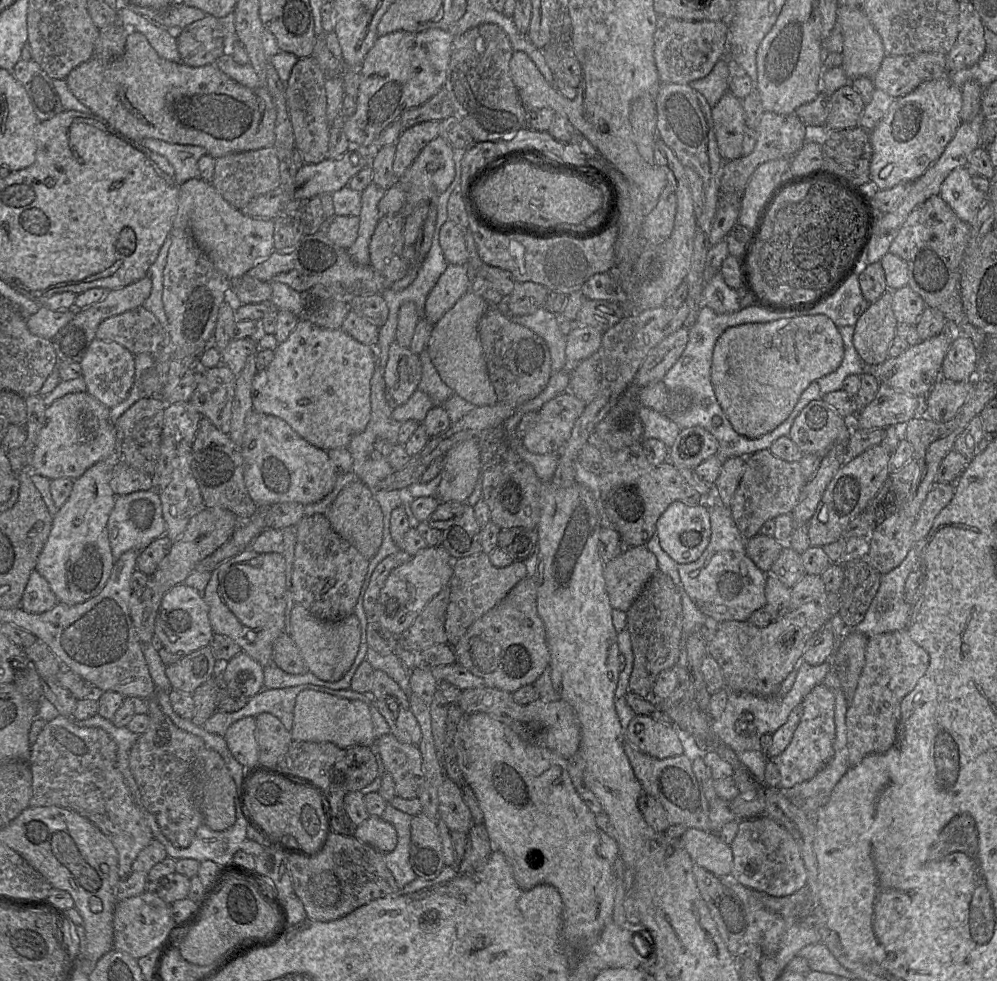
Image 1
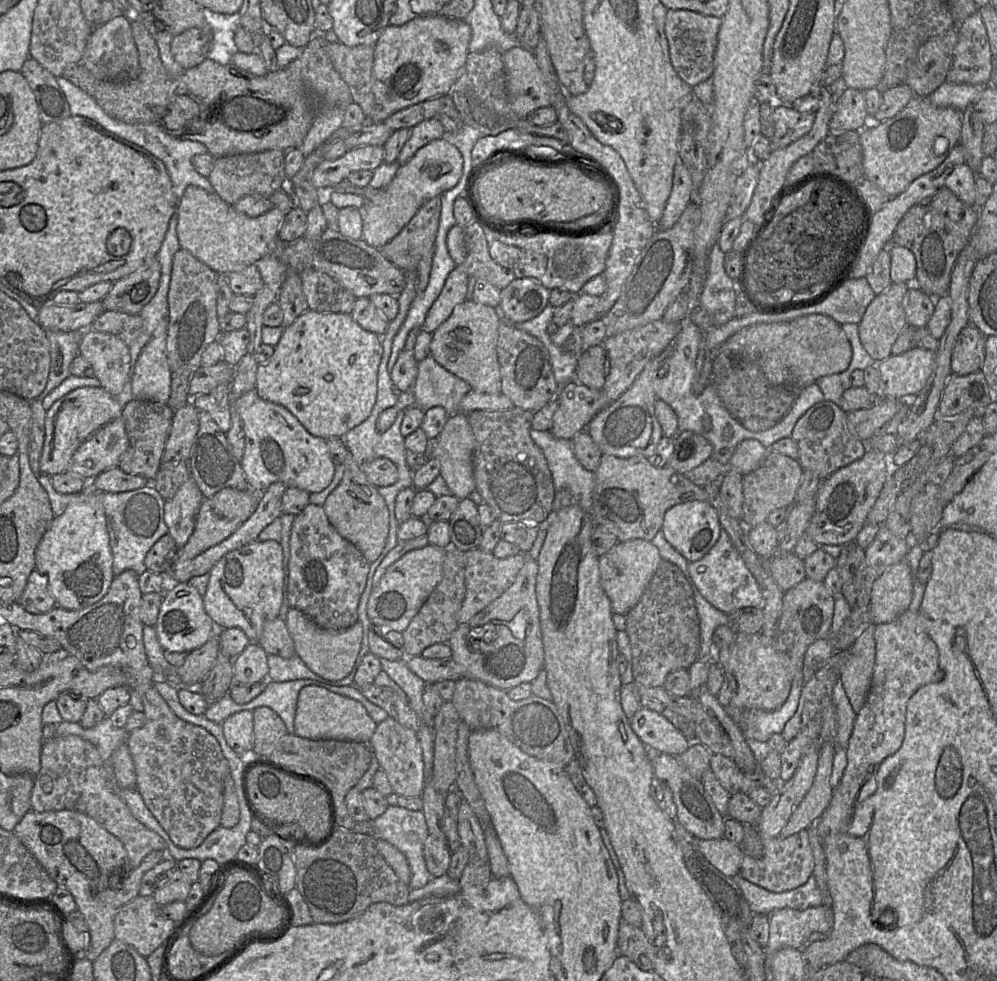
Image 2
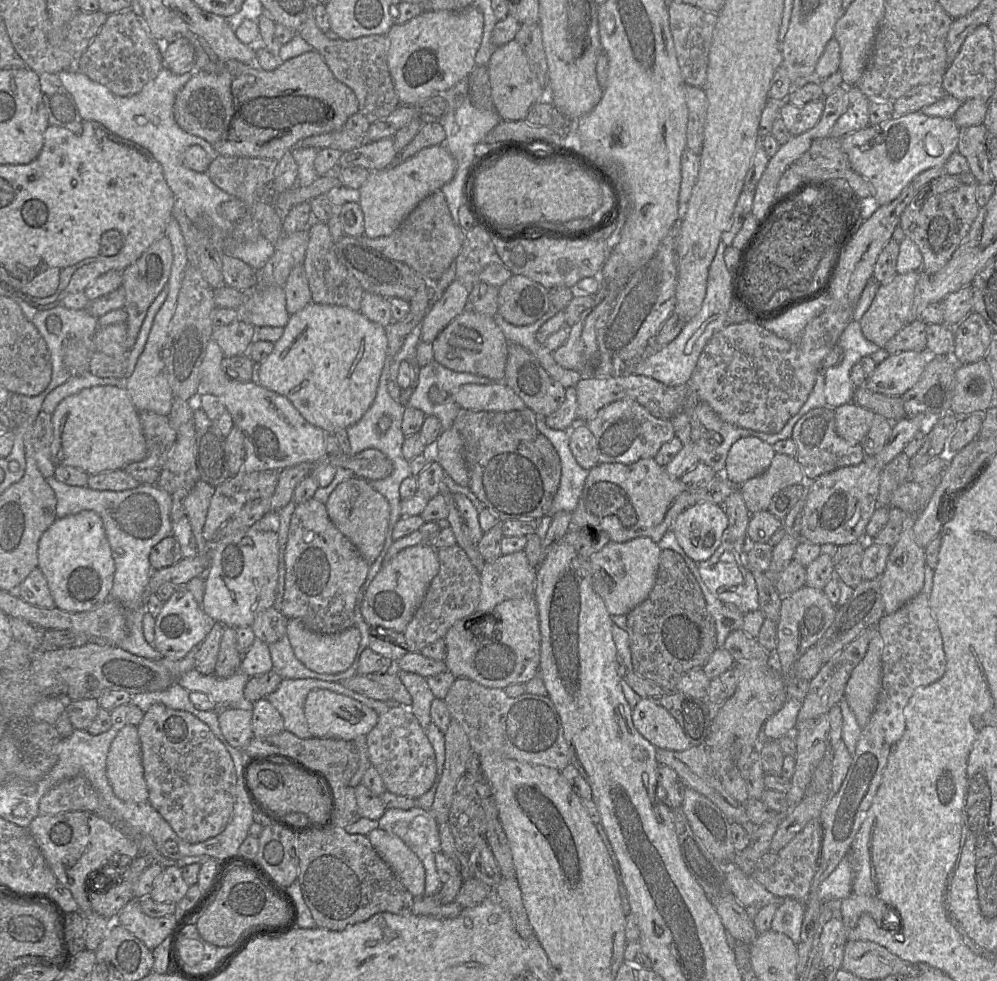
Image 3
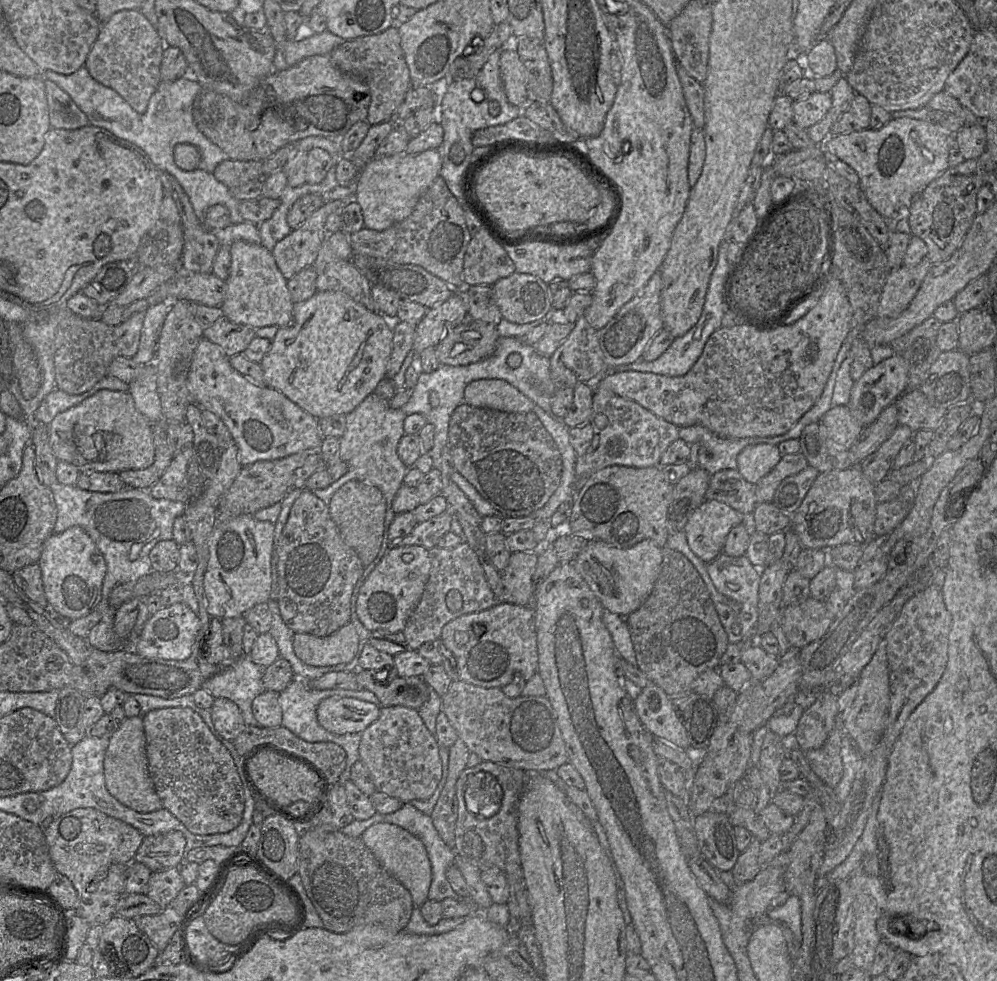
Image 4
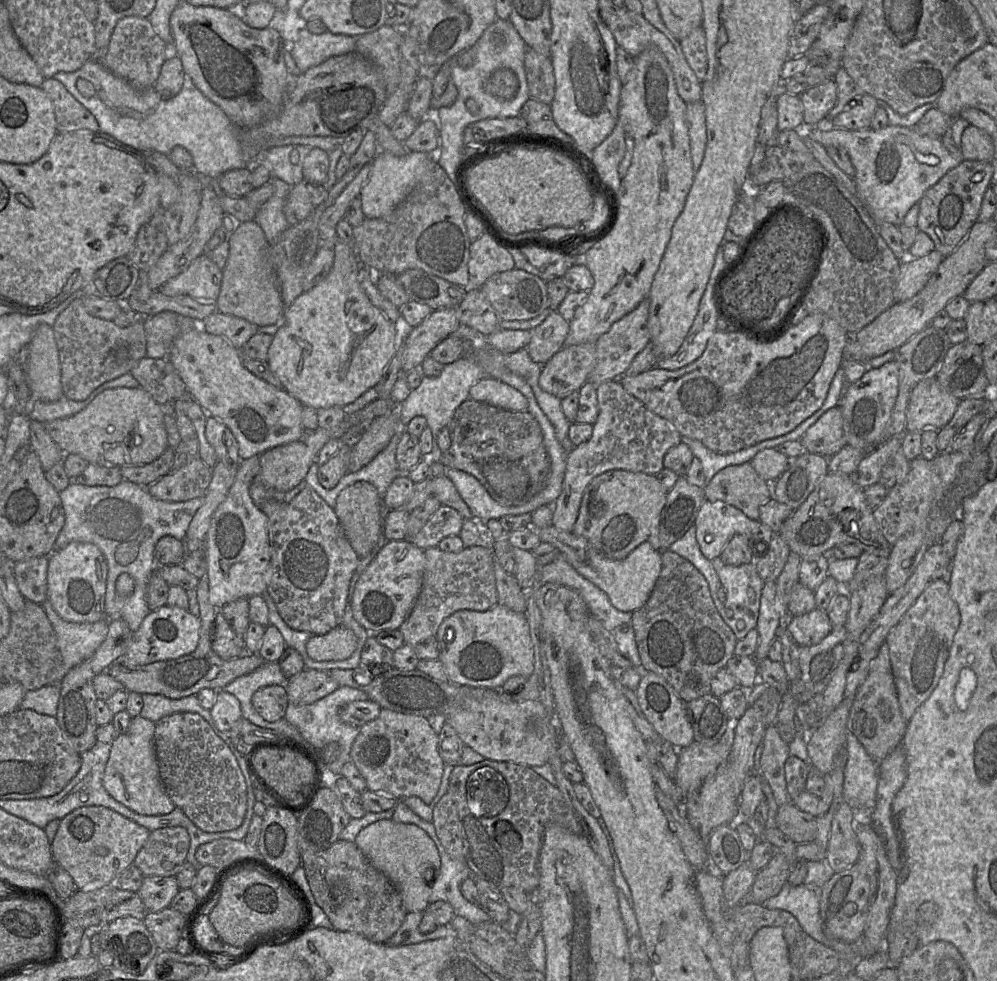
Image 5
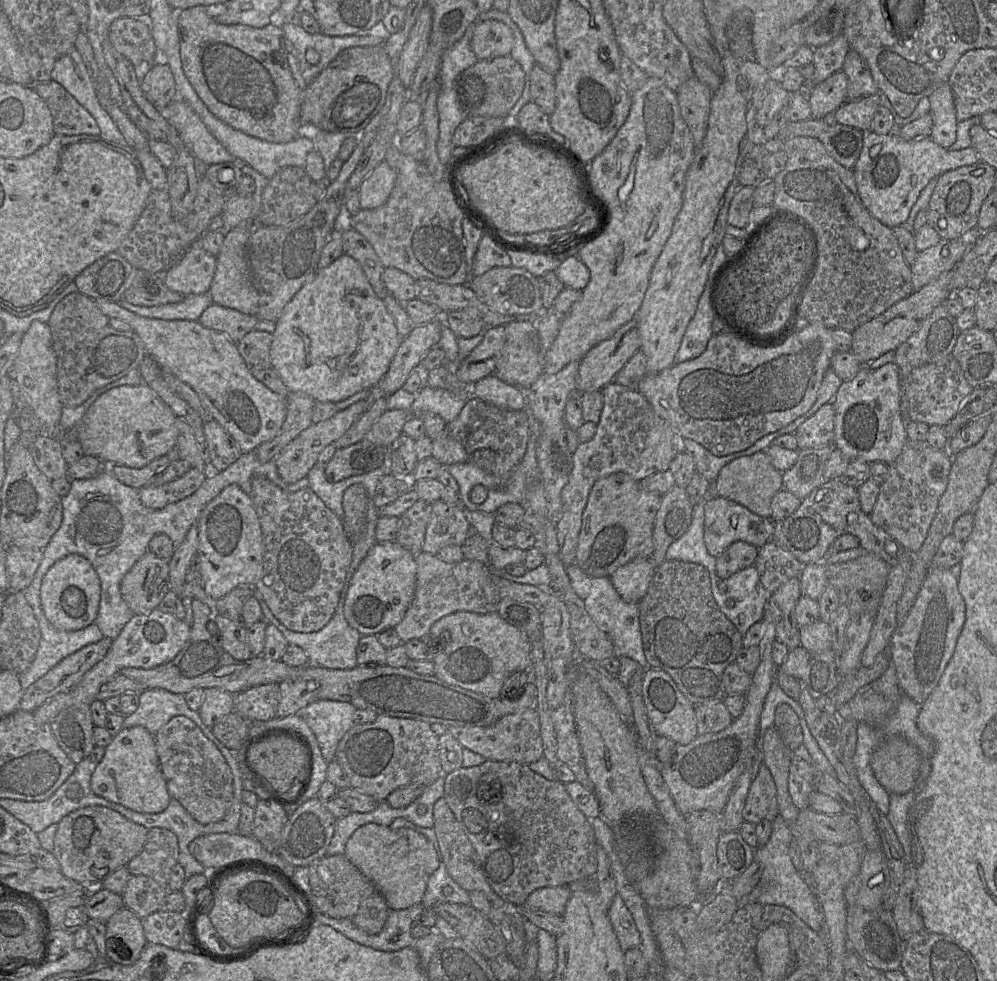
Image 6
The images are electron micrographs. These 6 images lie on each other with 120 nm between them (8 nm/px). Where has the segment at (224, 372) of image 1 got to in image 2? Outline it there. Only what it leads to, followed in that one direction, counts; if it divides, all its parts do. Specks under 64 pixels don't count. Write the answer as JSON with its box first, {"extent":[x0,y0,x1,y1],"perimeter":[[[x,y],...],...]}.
{"extent":[192,384,231,433],"perimeter":[[[220,384],[208,394],[192,397],[192,404],[198,409],[207,412],[221,431],[226,433],[231,427],[230,417],[230,386]]]}

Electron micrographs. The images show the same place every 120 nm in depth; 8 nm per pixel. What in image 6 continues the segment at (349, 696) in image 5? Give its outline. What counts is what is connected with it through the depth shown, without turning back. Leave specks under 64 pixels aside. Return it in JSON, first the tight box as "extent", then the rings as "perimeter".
{"extent":[296,700,356,763],"perimeter":[[[316,700],[296,713],[315,734],[327,763],[335,759],[339,741],[354,725],[353,714],[356,710],[348,702]]]}

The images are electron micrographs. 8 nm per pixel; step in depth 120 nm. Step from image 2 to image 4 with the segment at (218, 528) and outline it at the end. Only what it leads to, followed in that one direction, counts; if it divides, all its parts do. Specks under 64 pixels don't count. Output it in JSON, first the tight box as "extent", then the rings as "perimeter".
{"extent":[217,451,311,522],"perimeter":[[[301,451],[275,460],[259,460],[243,466],[234,482],[220,499],[217,522],[226,521],[242,514],[254,515],[257,511],[282,502],[293,488],[294,471],[304,464],[311,451]]]}

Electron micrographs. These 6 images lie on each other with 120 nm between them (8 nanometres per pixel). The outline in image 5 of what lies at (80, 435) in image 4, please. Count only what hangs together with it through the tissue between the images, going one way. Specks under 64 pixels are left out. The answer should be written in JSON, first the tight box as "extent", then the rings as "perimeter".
{"extent":[43,386,168,466],"perimeter":[[[140,386],[119,387],[102,391],[78,413],[43,426],[64,454],[77,454],[101,466],[143,466],[168,448],[164,415],[165,409]]]}

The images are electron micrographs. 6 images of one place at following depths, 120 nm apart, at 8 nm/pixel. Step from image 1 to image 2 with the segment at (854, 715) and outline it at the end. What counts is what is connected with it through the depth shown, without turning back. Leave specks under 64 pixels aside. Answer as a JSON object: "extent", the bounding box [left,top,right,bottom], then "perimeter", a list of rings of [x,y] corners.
{"extent":[815,610,945,845],"perimeter":[[[907,610],[892,622],[877,624],[874,638],[876,656],[872,682],[863,707],[856,713],[846,748],[847,766],[828,807],[815,824],[822,845],[826,837],[845,832],[856,806],[875,793],[879,765],[902,744],[910,697],[921,686],[939,682],[945,676],[939,668],[938,647],[923,628],[918,612]]]}

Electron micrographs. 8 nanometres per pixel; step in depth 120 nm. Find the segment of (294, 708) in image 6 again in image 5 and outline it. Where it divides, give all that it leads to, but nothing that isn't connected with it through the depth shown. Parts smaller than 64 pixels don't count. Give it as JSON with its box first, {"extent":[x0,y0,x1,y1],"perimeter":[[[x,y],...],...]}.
{"extent":[284,669,339,705],"perimeter":[[[304,669],[288,678],[284,686],[289,703],[296,705],[312,704],[339,687],[327,671],[313,669]]]}

